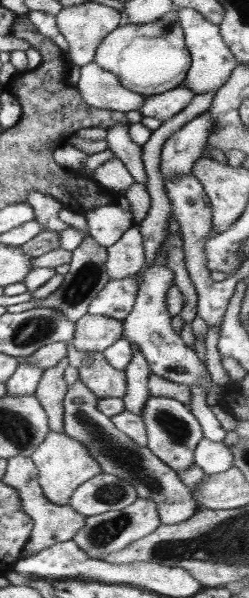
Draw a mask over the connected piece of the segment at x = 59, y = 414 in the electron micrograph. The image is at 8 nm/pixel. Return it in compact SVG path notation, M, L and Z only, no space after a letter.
M64 358L61 362L44 370L39 380L34 396L46 411L50 431L61 433L64 428L64 407L62 401L68 390L64 380L64 371L68 366L68 360Z

